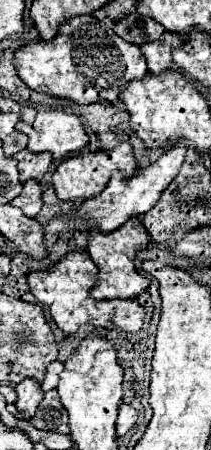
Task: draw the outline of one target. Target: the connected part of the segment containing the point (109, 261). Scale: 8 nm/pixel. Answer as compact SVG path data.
M131 218L129 222L125 222L125 226L117 228L111 234L101 234L97 228L89 230L87 252L99 268L99 282L97 288L93 288L93 298L125 300L125 298L137 298L141 292L145 292L149 288L149 280L137 272L135 258L137 252L141 252L147 244L149 244L149 232L137 218Z

